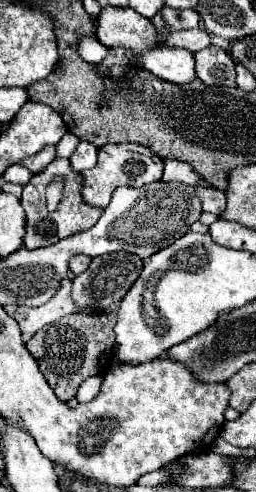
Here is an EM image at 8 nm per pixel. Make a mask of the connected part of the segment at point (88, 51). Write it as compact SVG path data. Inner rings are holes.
M90 37L82 39L78 49L80 49L80 57L90 63L100 63L108 55L108 47L100 45L98 39L90 39Z

